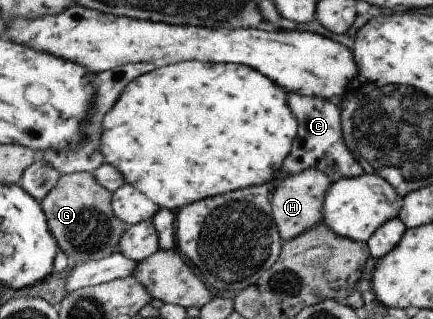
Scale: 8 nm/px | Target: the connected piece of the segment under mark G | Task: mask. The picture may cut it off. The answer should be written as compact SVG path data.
M79 172L60 175L39 202L48 232L58 250L66 256L71 254L76 264L100 260L117 252L117 242L126 226L112 216L110 197L111 193L100 188L90 173Z

